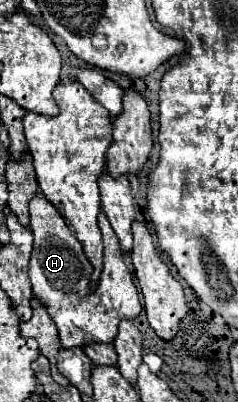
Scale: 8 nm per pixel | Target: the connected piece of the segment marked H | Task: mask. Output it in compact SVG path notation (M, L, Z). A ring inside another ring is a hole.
M36 194L30 200L30 230L34 234L34 248L28 276L36 298L48 306L48 314L58 328L62 346L74 348L84 346L86 342L112 342L118 332L118 322L122 318L136 318L142 304L134 286L132 270L128 268L128 260L122 250L118 250L118 238L110 226L110 220L106 220L106 212L102 210L104 268L96 288L90 286L94 266L88 262L82 244L74 238L74 232L68 228L62 214L58 214L56 206L44 194Z

